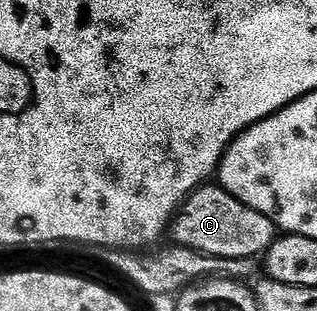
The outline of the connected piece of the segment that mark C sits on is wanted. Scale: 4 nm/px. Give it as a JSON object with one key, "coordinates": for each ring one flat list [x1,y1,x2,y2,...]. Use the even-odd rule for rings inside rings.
{"coordinates":[[206,184,188,199,184,209,175,219,174,234,175,230,175,245,185,246,202,254,208,254,210,257,220,258,255,258,268,251,278,239,278,227,269,218,262,216,262,212,242,204,242,200,226,192,219,184]]}

